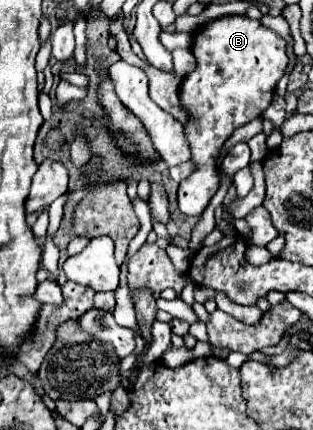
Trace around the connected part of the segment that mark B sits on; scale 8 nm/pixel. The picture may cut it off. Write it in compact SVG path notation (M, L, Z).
M221 16L205 26L199 26L193 32L193 44L191 52L197 60L197 66L193 72L189 72L181 86L179 86L179 102L183 110L187 112L187 122L183 124L185 138L191 148L191 164L195 166L191 176L187 176L179 184L179 210L189 216L201 216L203 210L207 208L209 200L215 196L219 190L219 166L217 158L223 150L223 144L227 138L233 134L235 128L251 122L253 118L261 116L267 106L273 100L277 82L283 78L287 70L287 54L285 54L285 40L277 36L273 30L265 28L259 20L251 20L247 16Z

